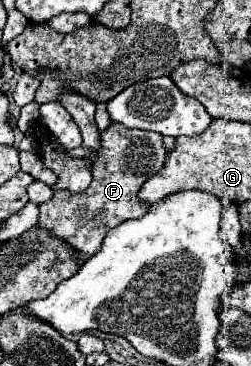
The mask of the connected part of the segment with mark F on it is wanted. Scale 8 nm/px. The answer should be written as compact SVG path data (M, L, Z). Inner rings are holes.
M110 123L102 133L102 151L92 165L92 183L84 193L56 189L52 199L40 205L40 225L50 229L54 235L64 237L74 249L84 255L94 255L102 245L102 239L110 229L128 219L142 217L150 205L138 199L138 191L146 179L156 175L164 167L166 149L162 135L156 131L128 129L122 123Z

